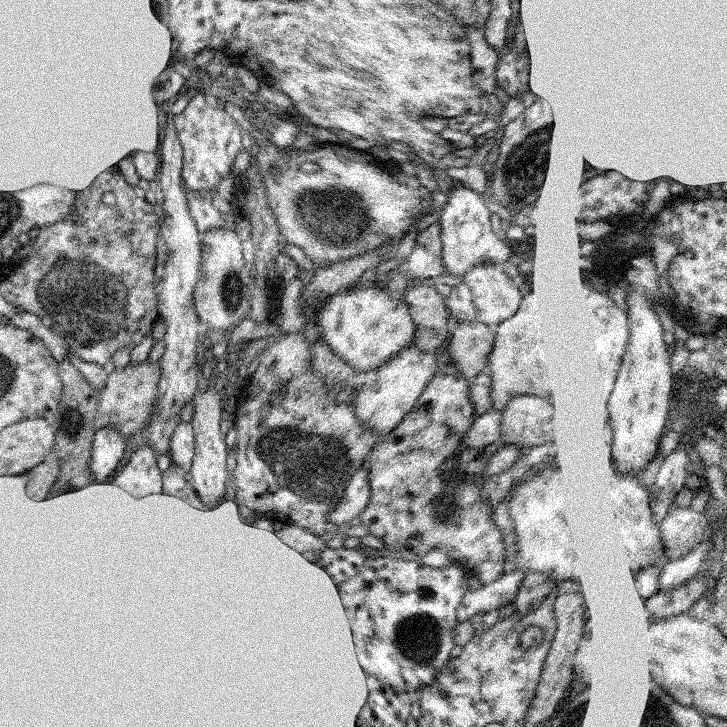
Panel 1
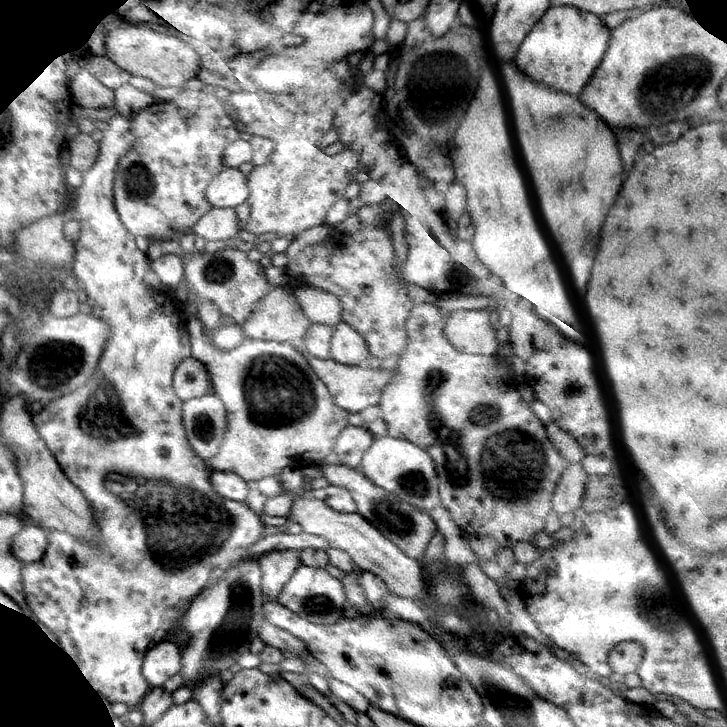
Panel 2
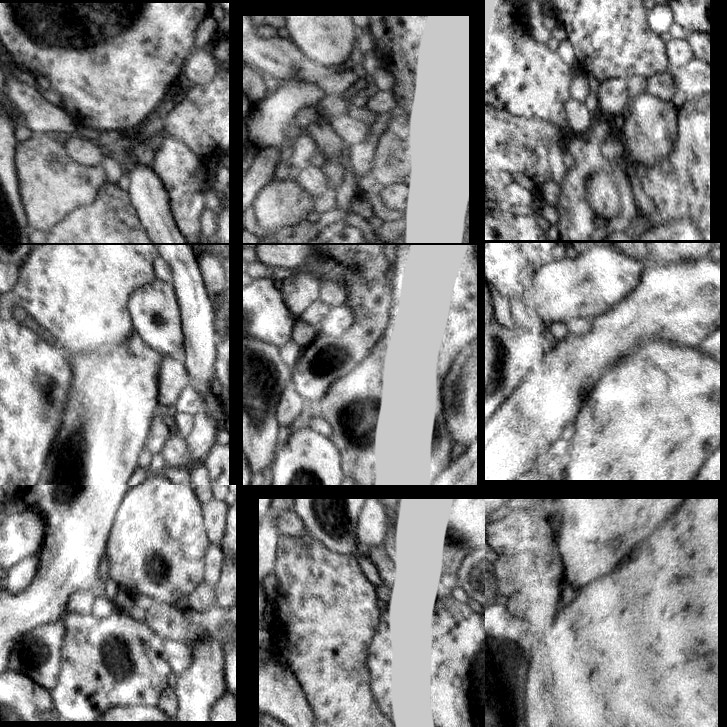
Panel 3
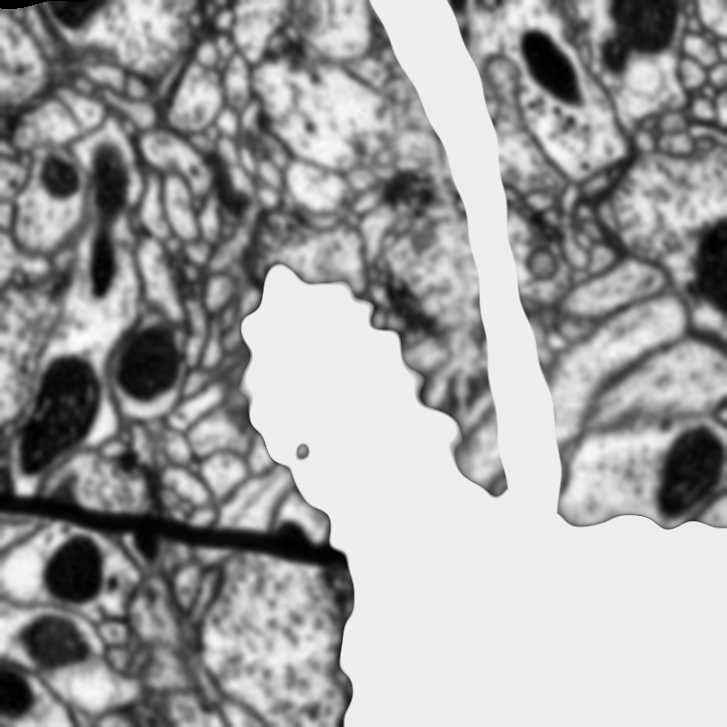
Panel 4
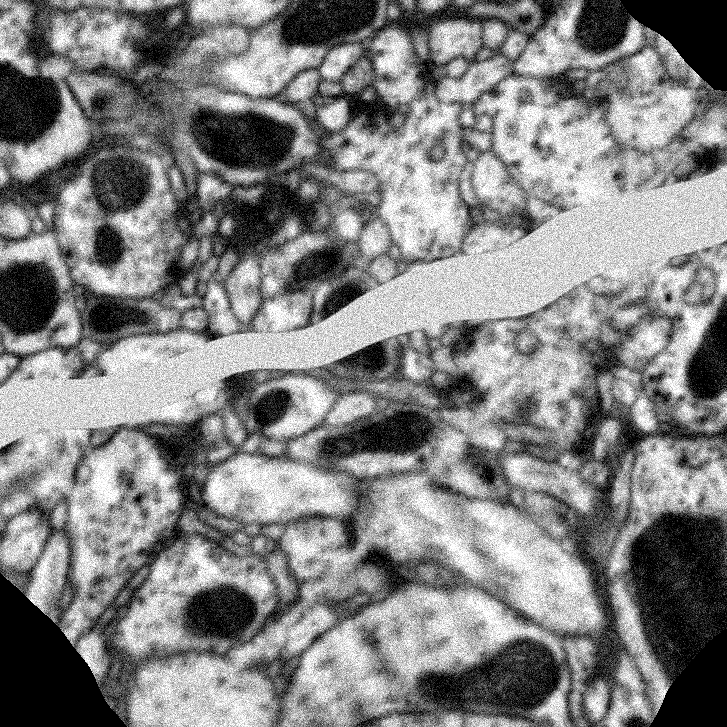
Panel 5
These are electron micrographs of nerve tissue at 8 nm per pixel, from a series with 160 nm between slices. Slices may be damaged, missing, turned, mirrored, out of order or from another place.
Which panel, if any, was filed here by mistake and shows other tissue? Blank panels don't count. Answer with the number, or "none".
1

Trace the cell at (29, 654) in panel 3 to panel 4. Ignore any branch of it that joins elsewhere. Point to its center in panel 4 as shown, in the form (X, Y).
(2, 536)

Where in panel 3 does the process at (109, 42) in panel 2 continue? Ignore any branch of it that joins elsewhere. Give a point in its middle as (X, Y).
(320, 24)

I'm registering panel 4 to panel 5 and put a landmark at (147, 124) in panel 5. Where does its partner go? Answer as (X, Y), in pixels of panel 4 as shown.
(59, 418)

